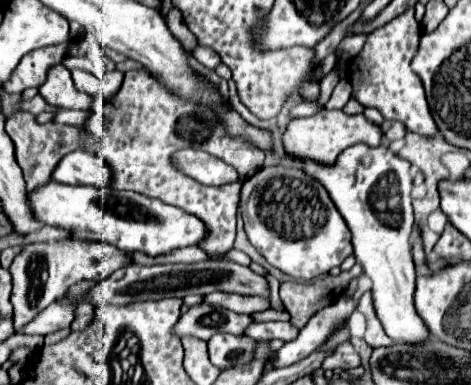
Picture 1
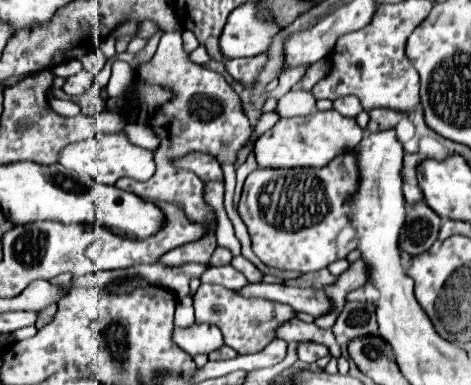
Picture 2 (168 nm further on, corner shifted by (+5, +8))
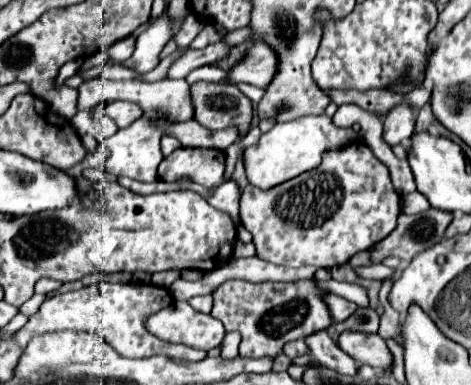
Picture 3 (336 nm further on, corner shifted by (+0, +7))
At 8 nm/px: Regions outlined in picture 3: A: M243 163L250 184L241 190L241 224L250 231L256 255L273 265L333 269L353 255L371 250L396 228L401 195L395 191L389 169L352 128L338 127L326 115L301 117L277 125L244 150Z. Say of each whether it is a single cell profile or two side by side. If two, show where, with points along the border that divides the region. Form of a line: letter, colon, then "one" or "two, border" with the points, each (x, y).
A: two, border (358, 139), (341, 148), (327, 149), (317, 166), (292, 178), (268, 188), (250, 184)

